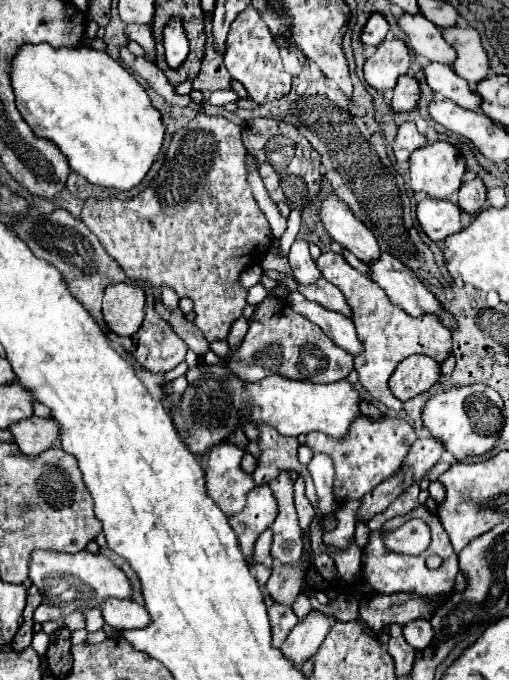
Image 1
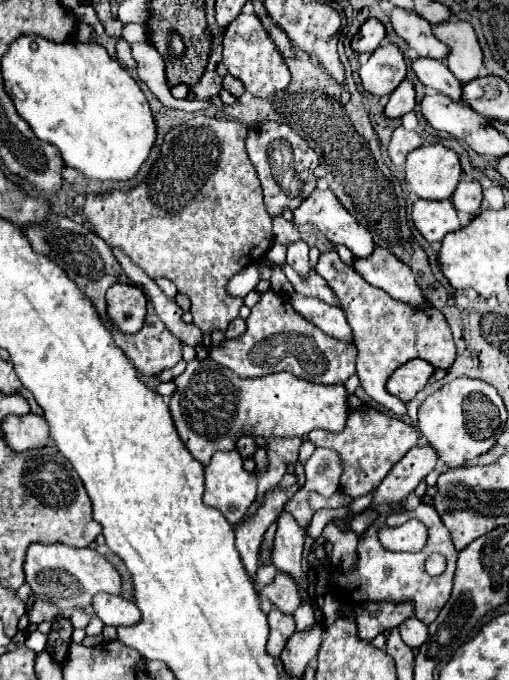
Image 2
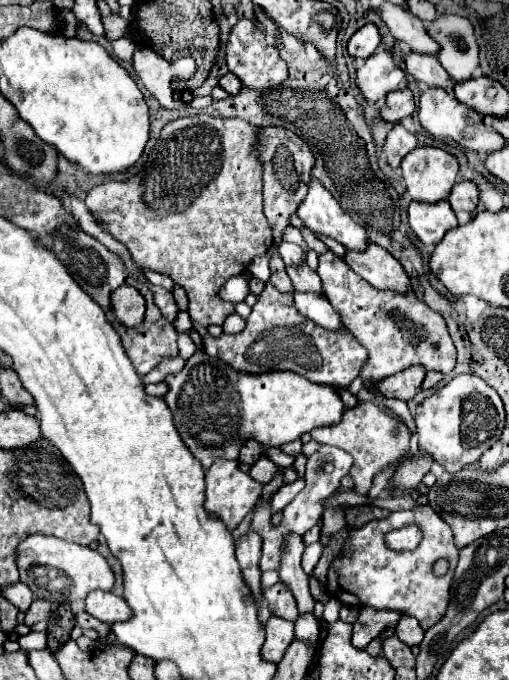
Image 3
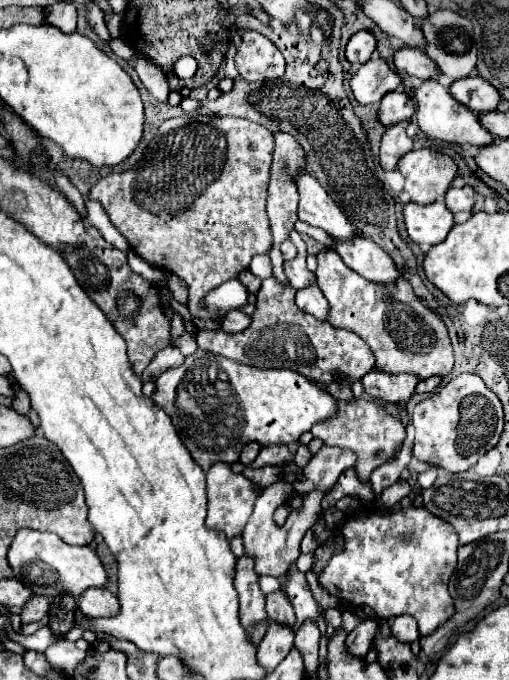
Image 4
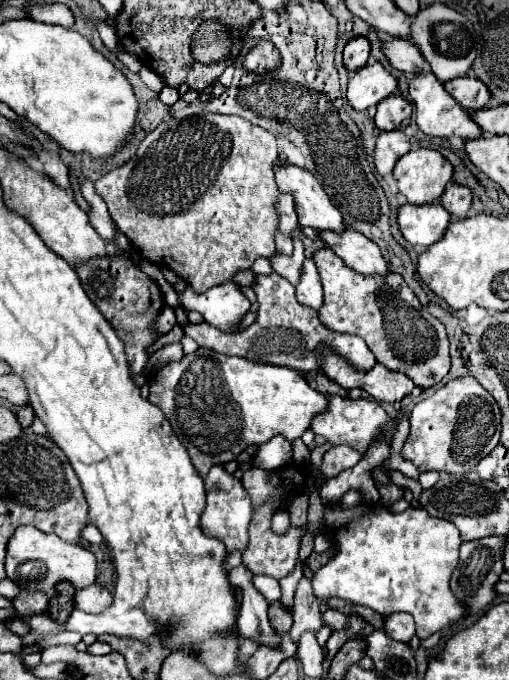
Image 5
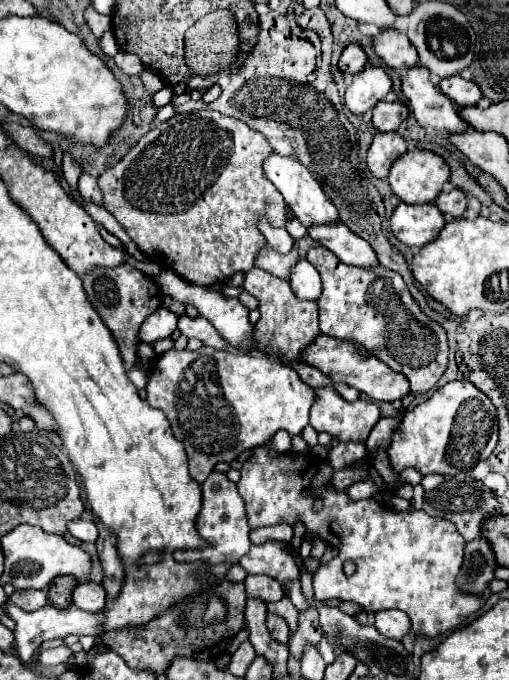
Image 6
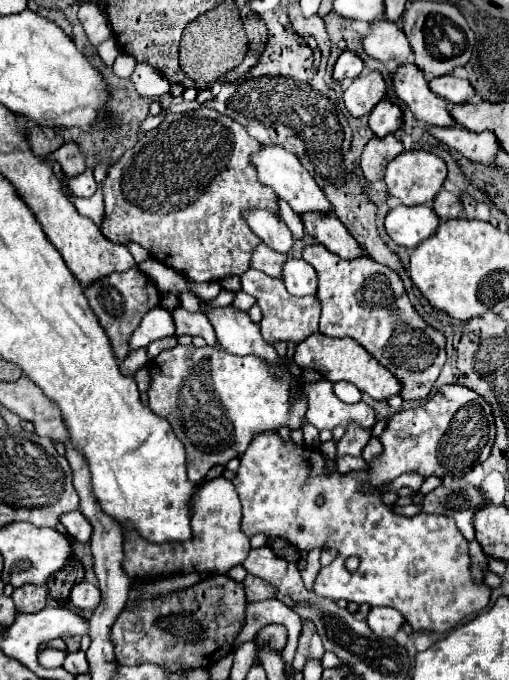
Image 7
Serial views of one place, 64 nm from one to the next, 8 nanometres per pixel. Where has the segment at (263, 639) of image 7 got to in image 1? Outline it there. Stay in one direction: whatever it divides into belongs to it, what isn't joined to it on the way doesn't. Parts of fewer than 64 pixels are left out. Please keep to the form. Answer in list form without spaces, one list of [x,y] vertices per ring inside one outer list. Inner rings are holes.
[[[274,564],[274,572],[266,584],[266,592],[278,604],[292,606],[296,596],[302,590],[306,566],[298,564],[296,568],[284,568],[282,564]]]

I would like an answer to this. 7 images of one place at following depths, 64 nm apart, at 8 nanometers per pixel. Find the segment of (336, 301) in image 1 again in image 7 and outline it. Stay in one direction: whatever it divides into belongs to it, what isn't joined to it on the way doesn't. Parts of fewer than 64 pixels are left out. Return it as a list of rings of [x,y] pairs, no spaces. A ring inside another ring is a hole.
[[[258,244],[254,250],[252,250],[252,258],[250,258],[250,268],[254,270],[260,270],[272,278],[280,278],[280,264],[284,264],[288,256],[286,254],[280,254],[280,252],[274,252],[272,248],[268,248],[266,244]]]

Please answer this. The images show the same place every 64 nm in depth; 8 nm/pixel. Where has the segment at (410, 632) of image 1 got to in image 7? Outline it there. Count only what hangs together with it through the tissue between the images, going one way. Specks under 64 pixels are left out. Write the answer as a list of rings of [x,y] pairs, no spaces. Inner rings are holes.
[[[378,606],[378,608],[370,608],[366,624],[378,636],[394,636],[396,630],[402,628],[404,618],[396,610],[392,610],[392,608]]]

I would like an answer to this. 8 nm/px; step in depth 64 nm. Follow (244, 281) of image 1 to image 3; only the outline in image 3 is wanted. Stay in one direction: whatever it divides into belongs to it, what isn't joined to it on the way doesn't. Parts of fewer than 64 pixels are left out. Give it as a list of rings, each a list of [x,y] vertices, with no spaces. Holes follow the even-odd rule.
[[[240,274],[240,276],[234,276],[230,278],[222,288],[220,288],[220,298],[226,300],[226,302],[244,302],[244,298],[250,294],[248,290],[248,280],[250,280],[250,274]]]

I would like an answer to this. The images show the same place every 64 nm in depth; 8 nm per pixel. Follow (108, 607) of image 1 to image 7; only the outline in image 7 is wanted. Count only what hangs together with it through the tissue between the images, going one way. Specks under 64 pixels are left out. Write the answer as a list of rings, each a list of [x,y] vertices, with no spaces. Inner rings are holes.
[[[80,582],[70,590],[70,602],[76,608],[92,612],[100,602],[100,590],[98,590],[98,586],[94,586],[90,582]]]

